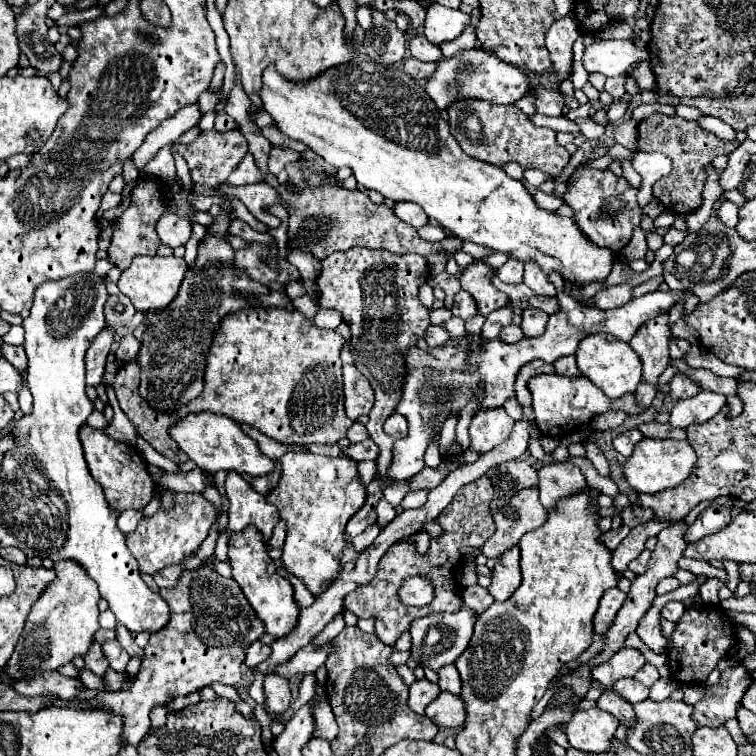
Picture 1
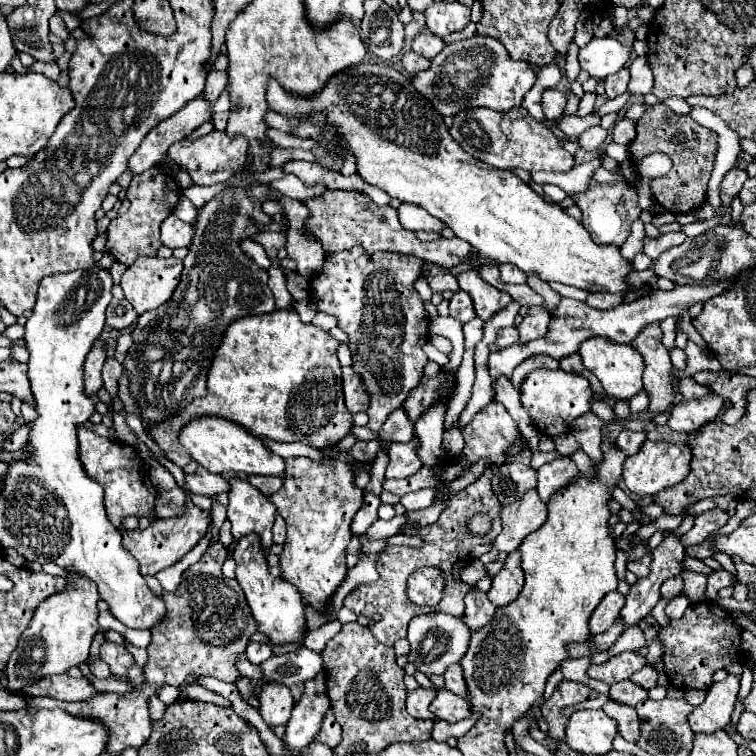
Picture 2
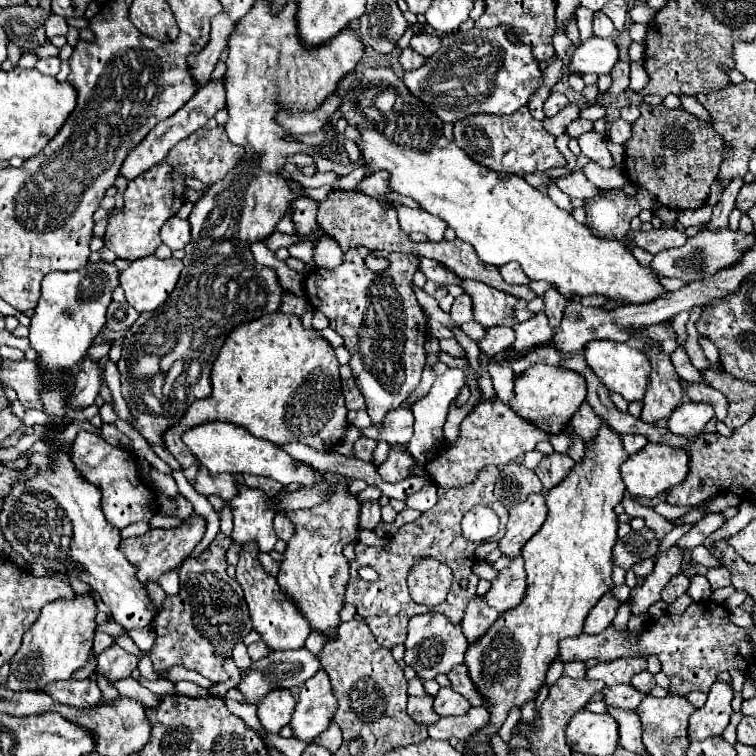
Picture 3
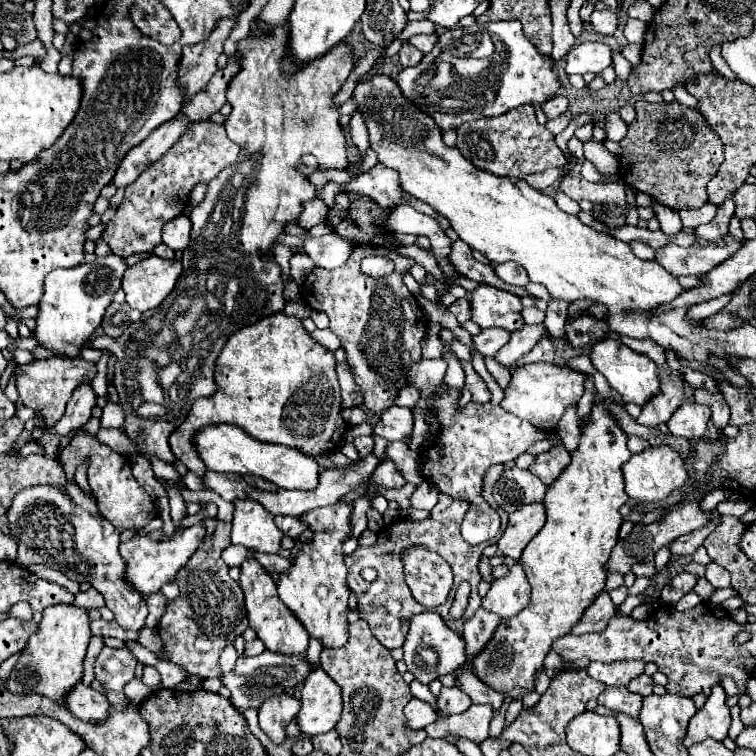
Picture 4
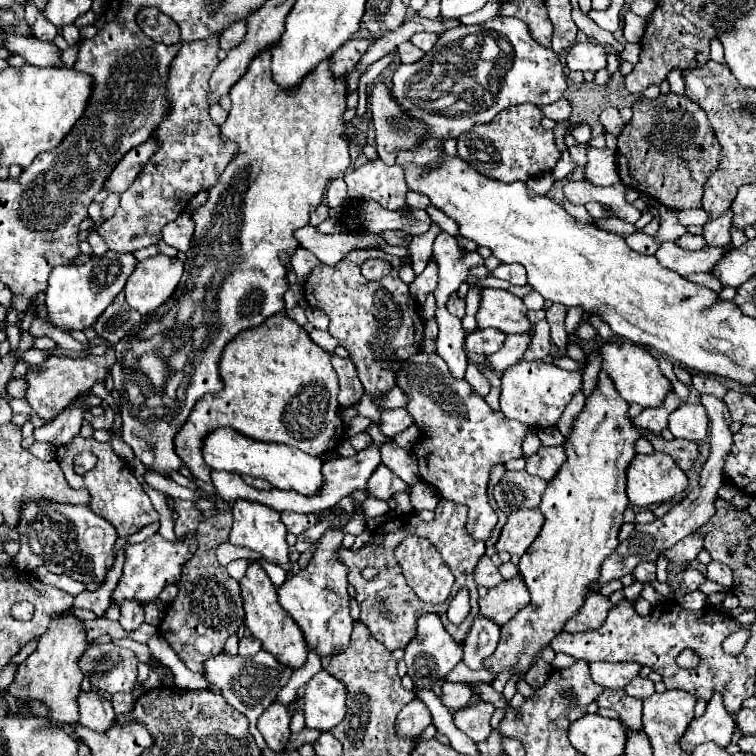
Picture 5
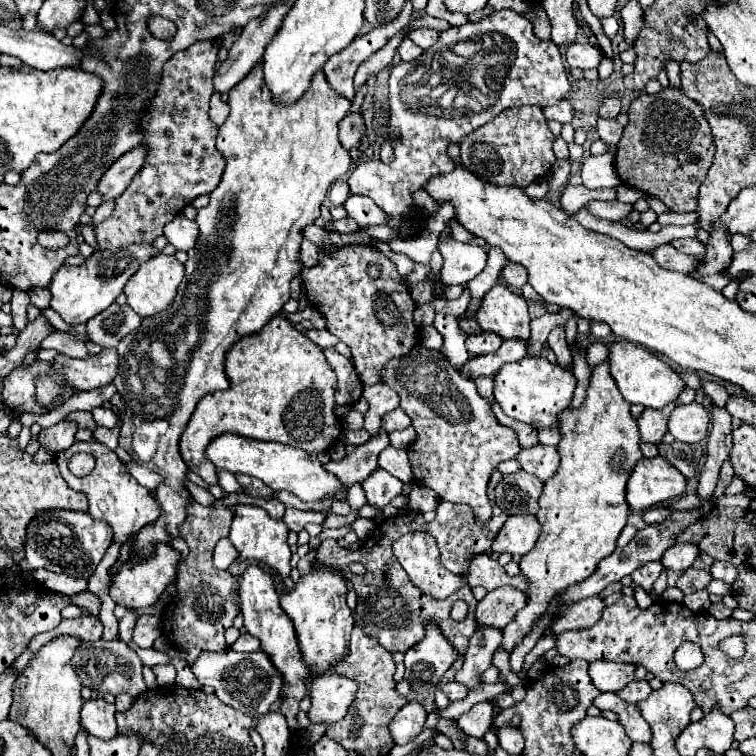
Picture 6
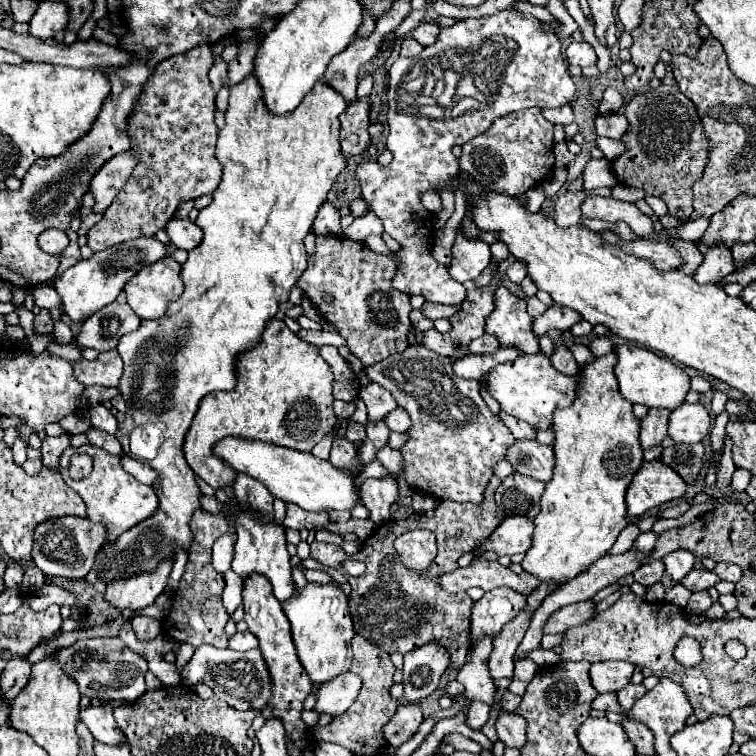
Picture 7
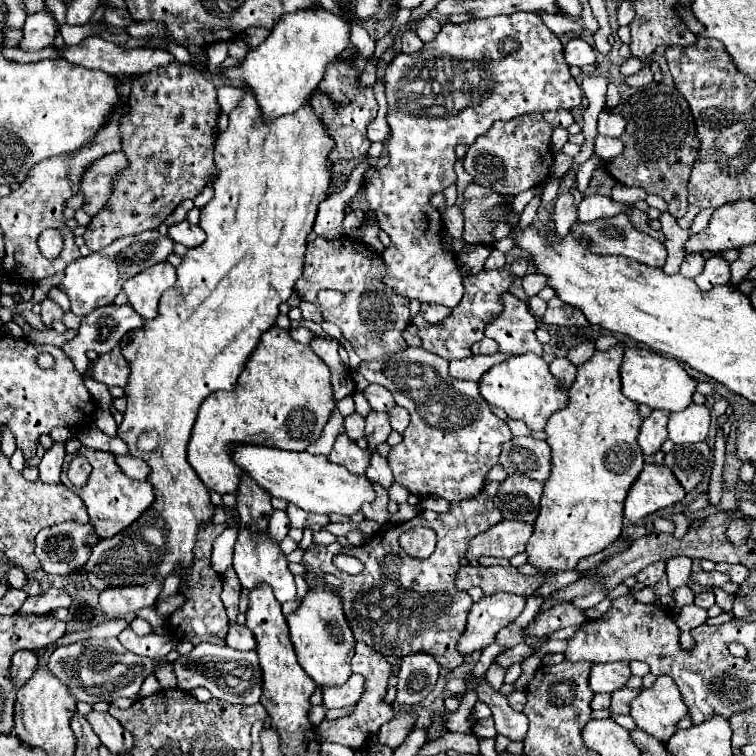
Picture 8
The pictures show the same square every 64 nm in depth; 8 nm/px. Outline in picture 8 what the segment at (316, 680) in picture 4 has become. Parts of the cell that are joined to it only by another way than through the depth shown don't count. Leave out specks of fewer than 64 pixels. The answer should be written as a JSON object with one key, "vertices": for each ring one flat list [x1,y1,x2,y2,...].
{"vertices":[[352,674,350,680,342,686,324,688,324,706,326,708,344,708,350,704,356,704,360,696,364,694,366,678,360,674]]}

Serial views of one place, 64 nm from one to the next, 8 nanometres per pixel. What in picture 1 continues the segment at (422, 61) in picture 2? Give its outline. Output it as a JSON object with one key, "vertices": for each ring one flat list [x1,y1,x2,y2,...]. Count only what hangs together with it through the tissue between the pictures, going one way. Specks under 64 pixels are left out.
{"vertices":[[408,56,402,66,404,66,404,72,416,80,424,80,436,70,436,62,422,62,422,60,416,60,414,56]]}

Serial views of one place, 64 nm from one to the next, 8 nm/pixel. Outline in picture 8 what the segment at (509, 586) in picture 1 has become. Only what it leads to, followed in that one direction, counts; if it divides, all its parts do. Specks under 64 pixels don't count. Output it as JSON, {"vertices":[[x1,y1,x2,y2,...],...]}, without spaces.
{"vertices":[[500,592,496,596,484,596,480,602,472,604,466,630,458,640,458,650,466,656,490,646,498,630,502,630,520,616,524,604,526,598,506,592]]}

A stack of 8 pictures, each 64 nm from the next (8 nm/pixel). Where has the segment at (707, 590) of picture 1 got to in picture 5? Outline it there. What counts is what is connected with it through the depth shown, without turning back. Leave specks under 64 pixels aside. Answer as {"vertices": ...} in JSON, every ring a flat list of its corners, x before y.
{"vertices":[[710,562,708,564,708,574,706,574,708,580,716,580,718,584,730,588,732,586,732,570,726,566,726,564,720,564,720,562]]}

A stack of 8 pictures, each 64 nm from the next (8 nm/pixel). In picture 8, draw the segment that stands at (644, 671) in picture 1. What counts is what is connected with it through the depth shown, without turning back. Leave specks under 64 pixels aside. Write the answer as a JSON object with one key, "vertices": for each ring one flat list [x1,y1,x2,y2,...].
{"vertices":[[616,690,612,692,612,704,610,704,610,714,628,714,630,712,630,702,636,696,638,690]]}

